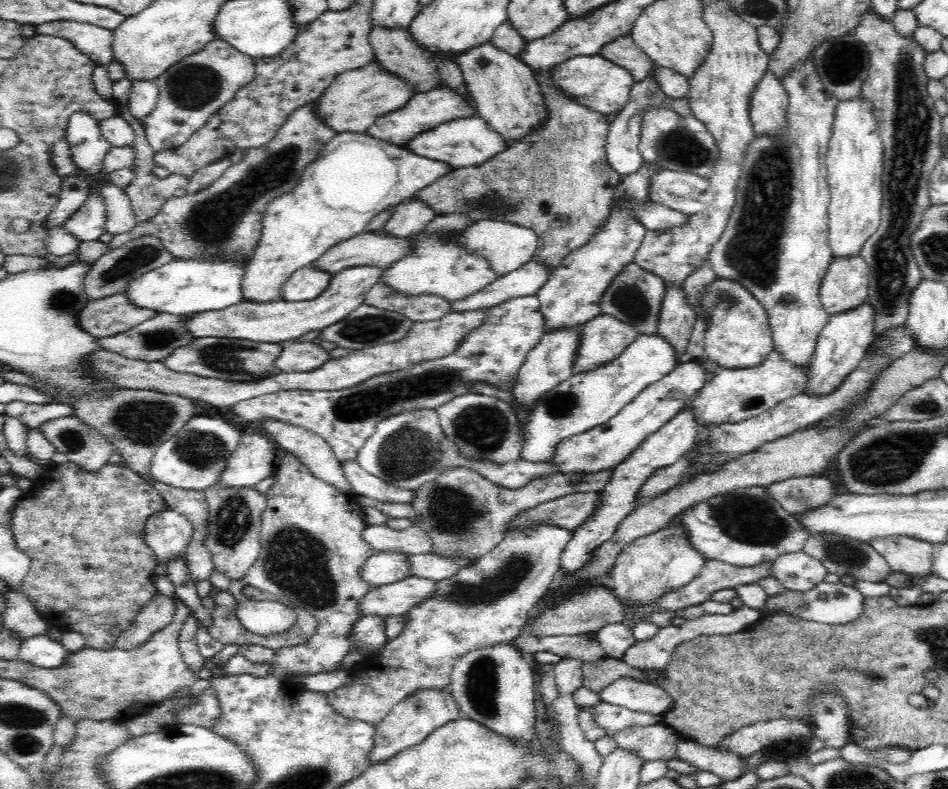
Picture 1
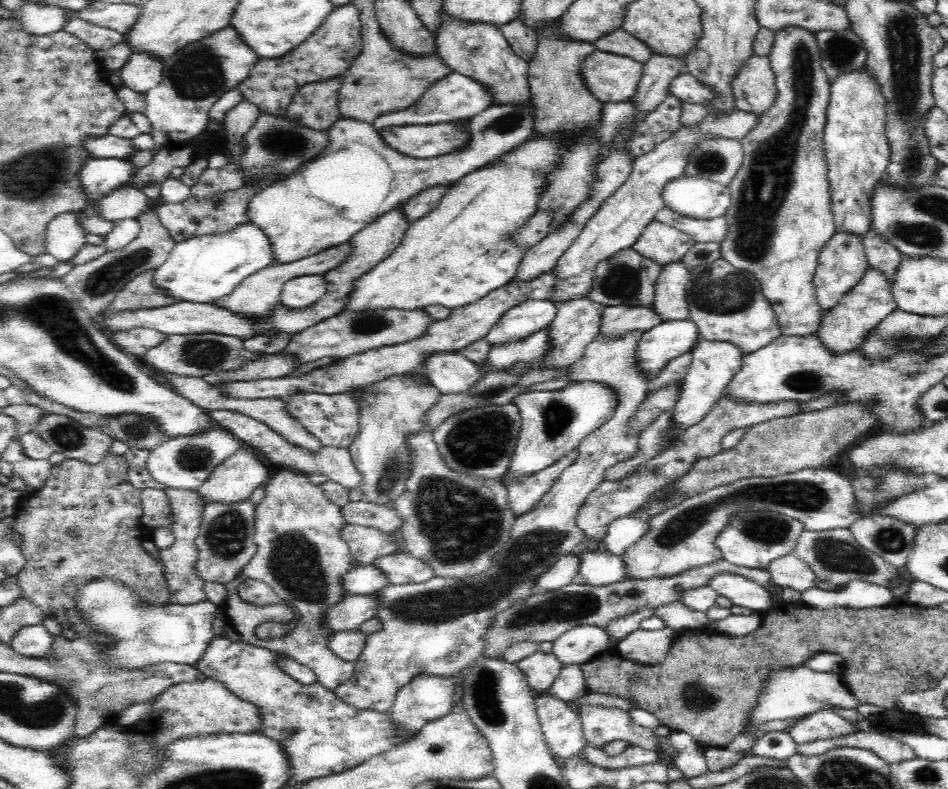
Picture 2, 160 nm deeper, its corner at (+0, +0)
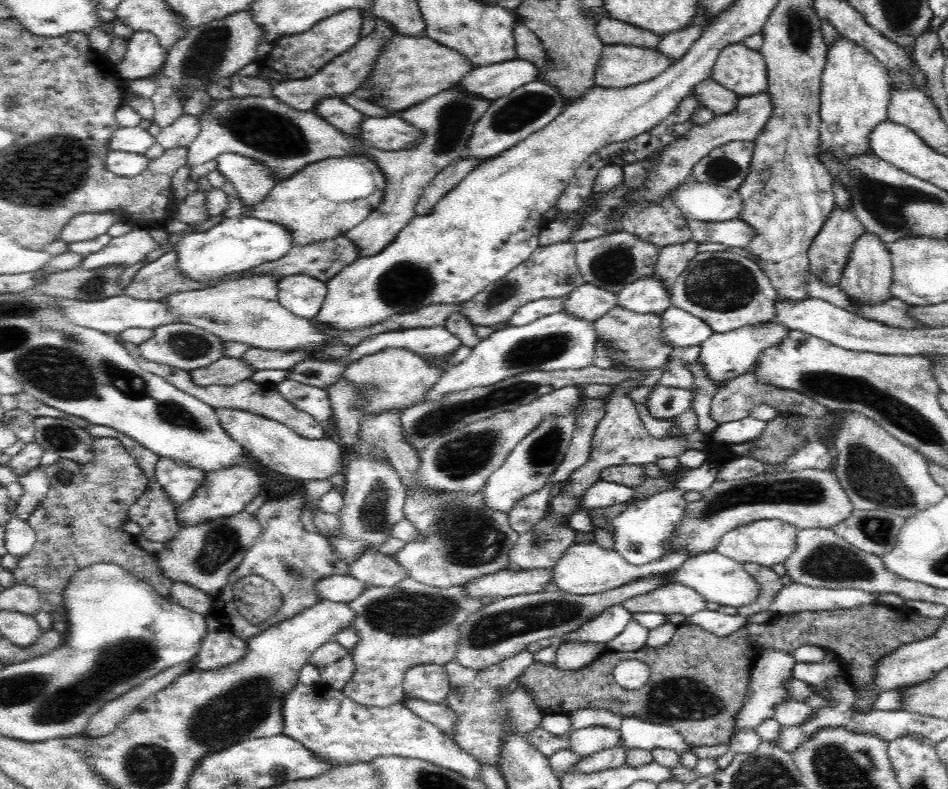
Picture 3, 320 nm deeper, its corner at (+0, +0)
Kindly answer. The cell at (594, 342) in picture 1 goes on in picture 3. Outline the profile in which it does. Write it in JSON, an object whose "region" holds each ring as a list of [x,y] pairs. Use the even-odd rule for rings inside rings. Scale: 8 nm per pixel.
{"region":[[[654,272],[638,277],[636,281],[630,281],[619,293],[617,306],[641,314],[648,312],[664,314],[673,303],[671,294],[664,287],[664,279]]]}

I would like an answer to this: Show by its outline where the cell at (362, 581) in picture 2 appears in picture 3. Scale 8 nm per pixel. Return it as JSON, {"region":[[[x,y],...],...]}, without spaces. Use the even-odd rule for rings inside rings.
{"region":[[[334,574],[316,581],[313,589],[317,592],[317,598],[320,601],[349,603],[356,600],[366,587],[368,584],[350,575]]]}

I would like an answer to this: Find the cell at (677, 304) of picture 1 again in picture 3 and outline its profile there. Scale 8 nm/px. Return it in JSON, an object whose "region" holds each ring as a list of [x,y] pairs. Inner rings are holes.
{"region":[[[692,240],[680,244],[669,244],[659,249],[659,259],[655,266],[656,273],[664,279],[672,300],[672,287],[680,273],[698,253],[699,244]]]}

